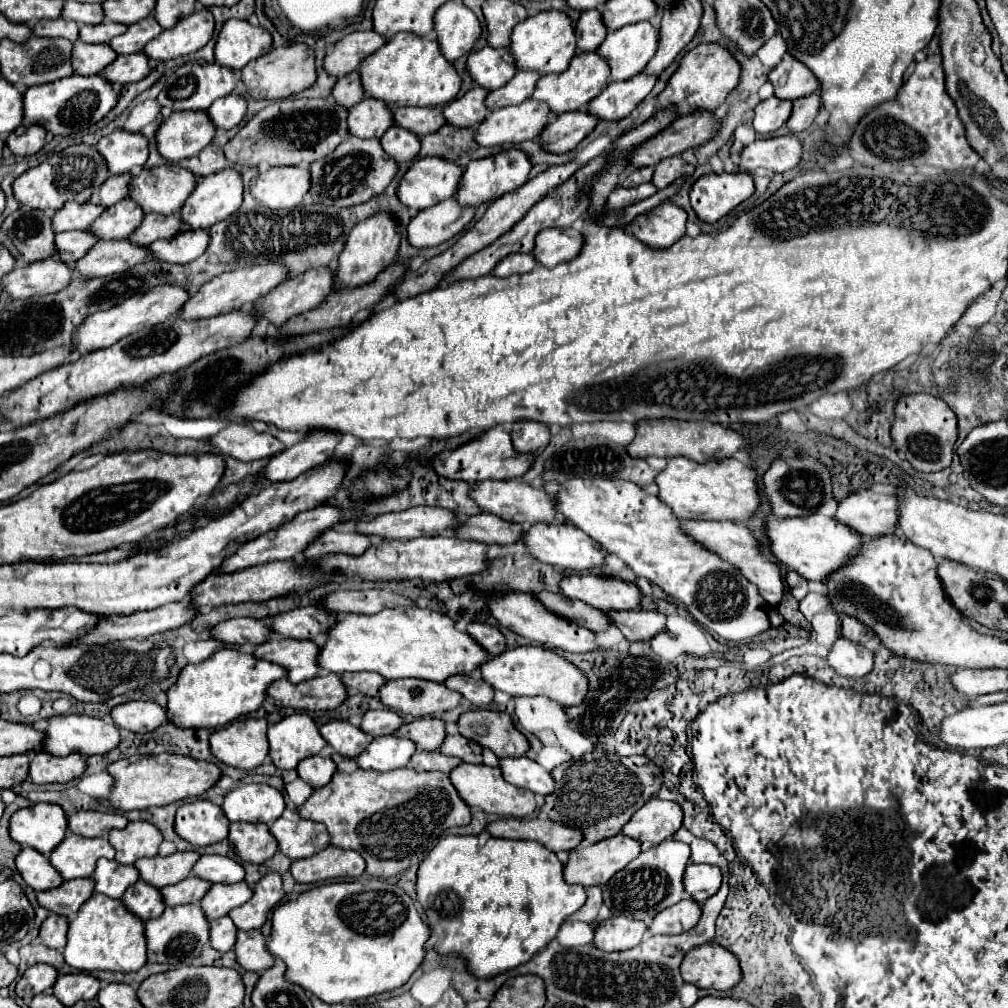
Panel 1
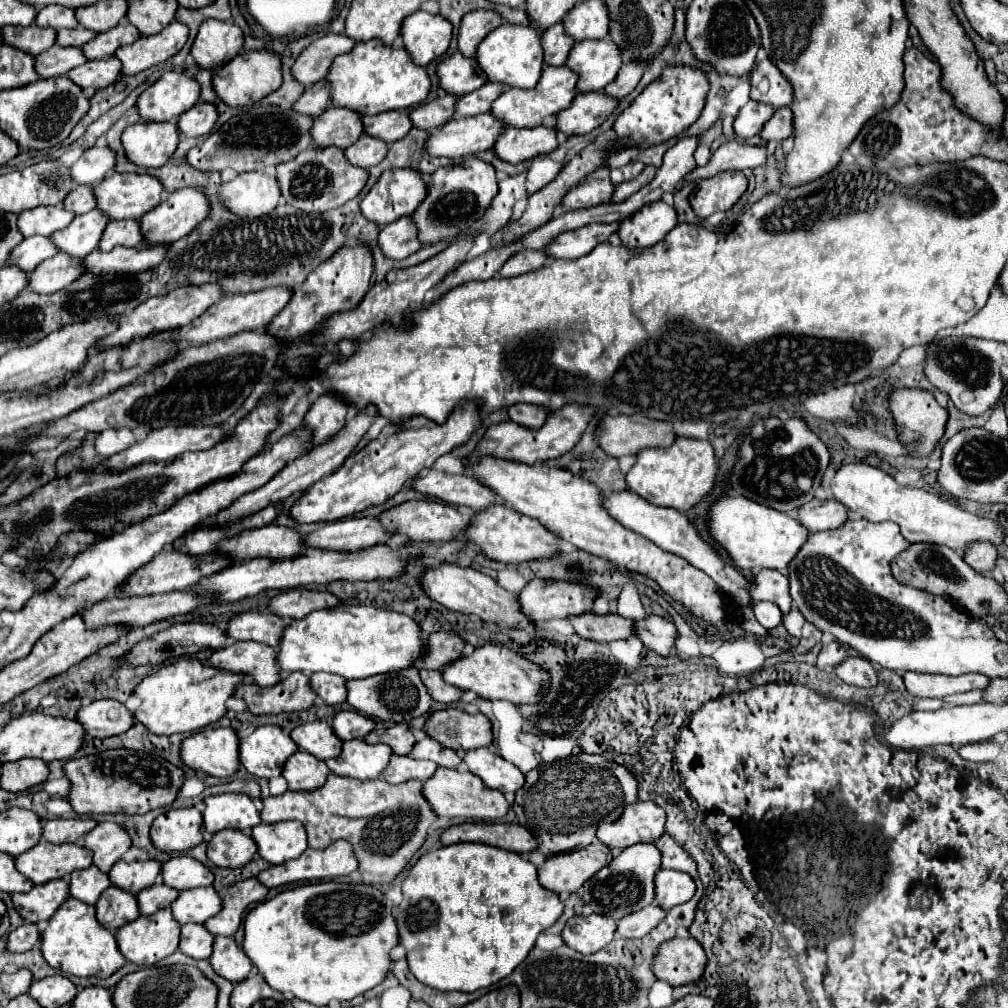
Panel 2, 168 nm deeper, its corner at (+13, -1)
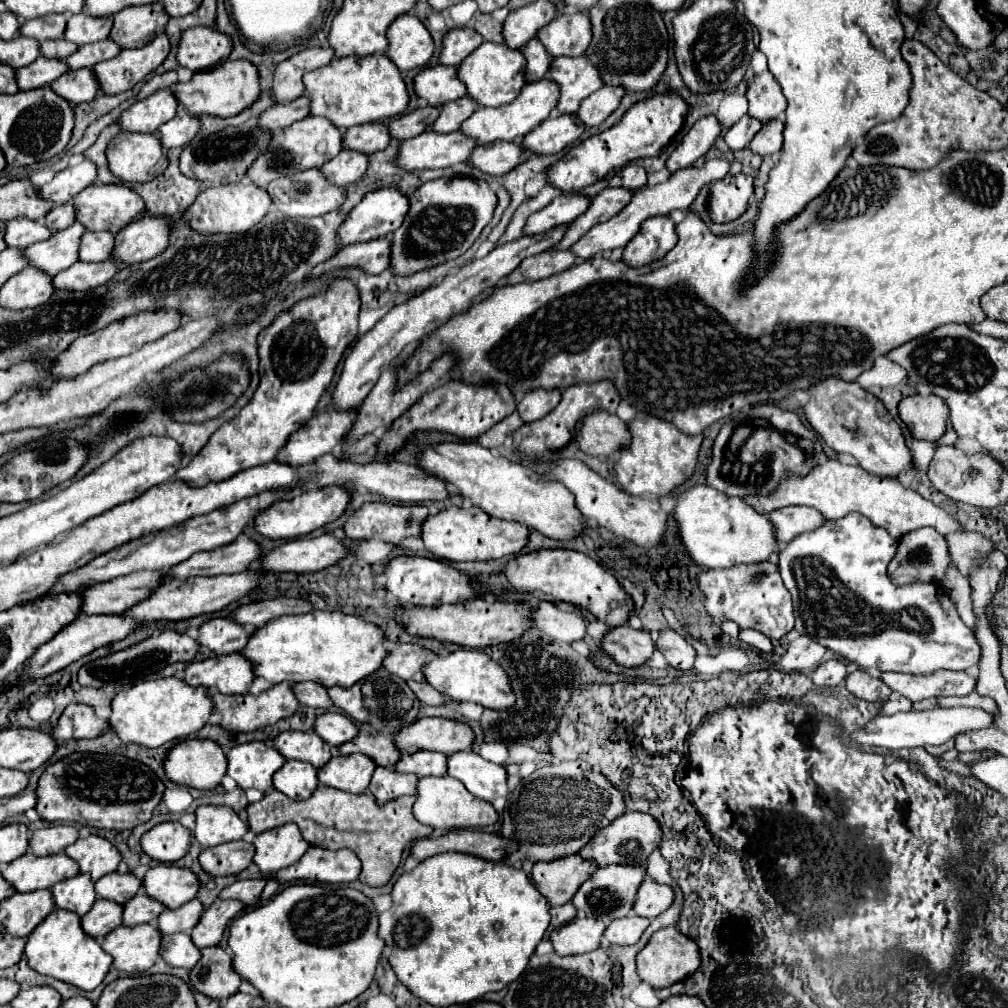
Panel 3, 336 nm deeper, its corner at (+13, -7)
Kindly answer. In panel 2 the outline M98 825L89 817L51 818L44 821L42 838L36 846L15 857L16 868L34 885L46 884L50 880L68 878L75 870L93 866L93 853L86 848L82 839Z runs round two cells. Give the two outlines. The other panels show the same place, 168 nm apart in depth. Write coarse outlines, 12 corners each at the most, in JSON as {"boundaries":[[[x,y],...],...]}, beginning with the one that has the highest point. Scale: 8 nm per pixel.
{"boundaries":[[[89,817],[51,818],[42,837],[79,843],[96,825]],[[42,837],[15,857],[21,874],[40,885],[93,866],[82,842]]]}

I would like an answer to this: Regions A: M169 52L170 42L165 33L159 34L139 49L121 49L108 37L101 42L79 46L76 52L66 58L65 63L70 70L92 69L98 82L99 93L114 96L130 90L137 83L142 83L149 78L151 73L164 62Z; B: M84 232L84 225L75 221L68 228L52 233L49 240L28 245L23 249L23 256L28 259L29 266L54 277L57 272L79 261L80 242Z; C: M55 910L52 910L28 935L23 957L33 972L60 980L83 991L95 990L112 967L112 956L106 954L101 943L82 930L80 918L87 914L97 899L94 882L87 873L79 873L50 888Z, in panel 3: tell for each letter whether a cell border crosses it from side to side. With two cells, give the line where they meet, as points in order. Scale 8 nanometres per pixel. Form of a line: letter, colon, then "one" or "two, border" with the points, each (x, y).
A: two, border (121, 49), (114, 57), (99, 61), (91, 68)
B: one
C: two, border (55, 908), (74, 911), (80, 917)

